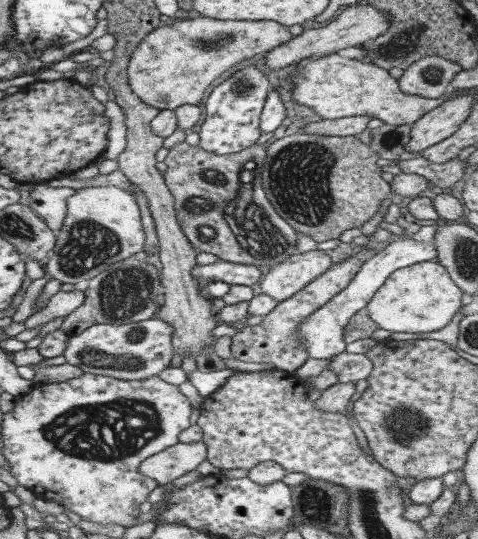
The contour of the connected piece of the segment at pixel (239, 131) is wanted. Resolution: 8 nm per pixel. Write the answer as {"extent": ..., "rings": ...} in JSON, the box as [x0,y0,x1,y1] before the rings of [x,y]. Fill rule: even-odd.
{"extent":[198,65,270,156],"rings":[[[254,65],[245,66],[216,86],[204,103],[206,117],[198,131],[199,147],[222,156],[239,153],[255,145],[262,135],[260,117],[270,89],[268,77]]]}

